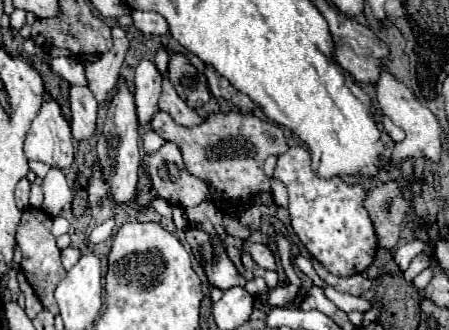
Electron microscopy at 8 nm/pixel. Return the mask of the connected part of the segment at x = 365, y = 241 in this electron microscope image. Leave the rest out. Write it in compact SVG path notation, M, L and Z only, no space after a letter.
M293 146L279 156L273 178L281 180L289 192L289 216L291 226L303 246L319 260L331 274L353 276L361 274L375 256L375 230L363 208L365 190L361 184L347 184L343 178L323 180L313 174L307 148Z

